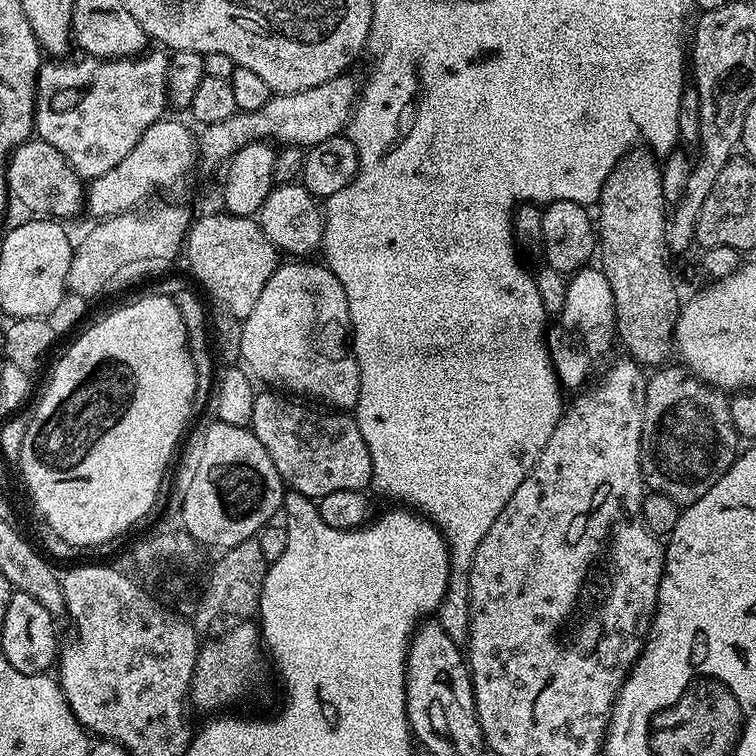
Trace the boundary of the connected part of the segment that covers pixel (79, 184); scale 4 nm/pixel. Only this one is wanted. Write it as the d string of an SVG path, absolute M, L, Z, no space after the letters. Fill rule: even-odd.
M39 138L28 140L24 144L19 144L12 155L8 157L8 191L11 199L16 200L24 208L29 208L29 213L39 214L44 218L55 218L60 222L68 222L71 216L83 213L86 208L86 184L85 181L66 162L66 158L50 142Z

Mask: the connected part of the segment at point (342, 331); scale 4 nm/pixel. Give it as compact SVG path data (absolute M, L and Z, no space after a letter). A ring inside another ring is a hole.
M292 260L280 265L276 272L271 276L270 281L266 282L265 289L262 290L261 297L258 298L257 305L250 312L242 322L242 340L241 340L241 361L249 370L249 373L257 380L264 381L268 386L279 388L283 391L299 396L302 394L314 400L314 402L321 405L336 409L336 410L350 410L353 409L358 400L358 394L361 392L361 376L358 370L356 356L351 351L351 324L349 322L349 303L346 302L346 292L342 289L342 284L338 278L334 277L333 272L328 269L327 265L317 262L317 264L310 263L310 260Z

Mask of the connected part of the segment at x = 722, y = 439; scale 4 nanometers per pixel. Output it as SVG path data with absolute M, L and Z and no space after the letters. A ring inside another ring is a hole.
M683 366L668 367L657 367L653 371L656 373L648 376L640 465L651 491L687 506L698 502L730 470L742 437L736 433L730 416L729 397L721 389L699 380Z

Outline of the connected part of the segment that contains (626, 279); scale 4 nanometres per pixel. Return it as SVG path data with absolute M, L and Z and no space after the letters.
M633 147L614 166L612 173L600 191L598 207L598 240L602 247L598 252L598 264L604 273L606 282L614 294L616 307L615 335L624 343L629 357L641 366L660 366L674 352L676 320L682 307L681 297L676 297L676 284L672 281L672 272L668 269L670 253L668 250L667 230L670 212L662 192L661 165L651 151L643 147Z

